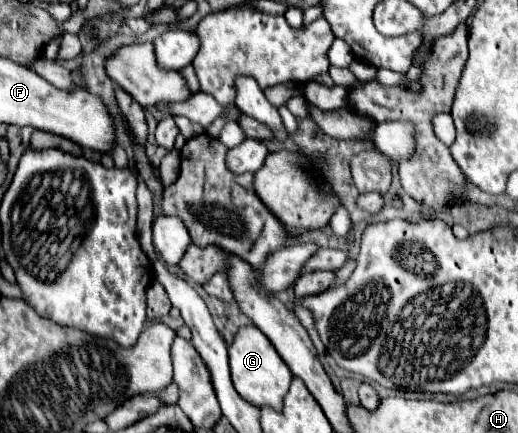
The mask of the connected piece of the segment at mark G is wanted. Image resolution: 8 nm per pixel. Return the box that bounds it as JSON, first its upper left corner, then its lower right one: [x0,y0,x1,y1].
[228,327,292,411]

